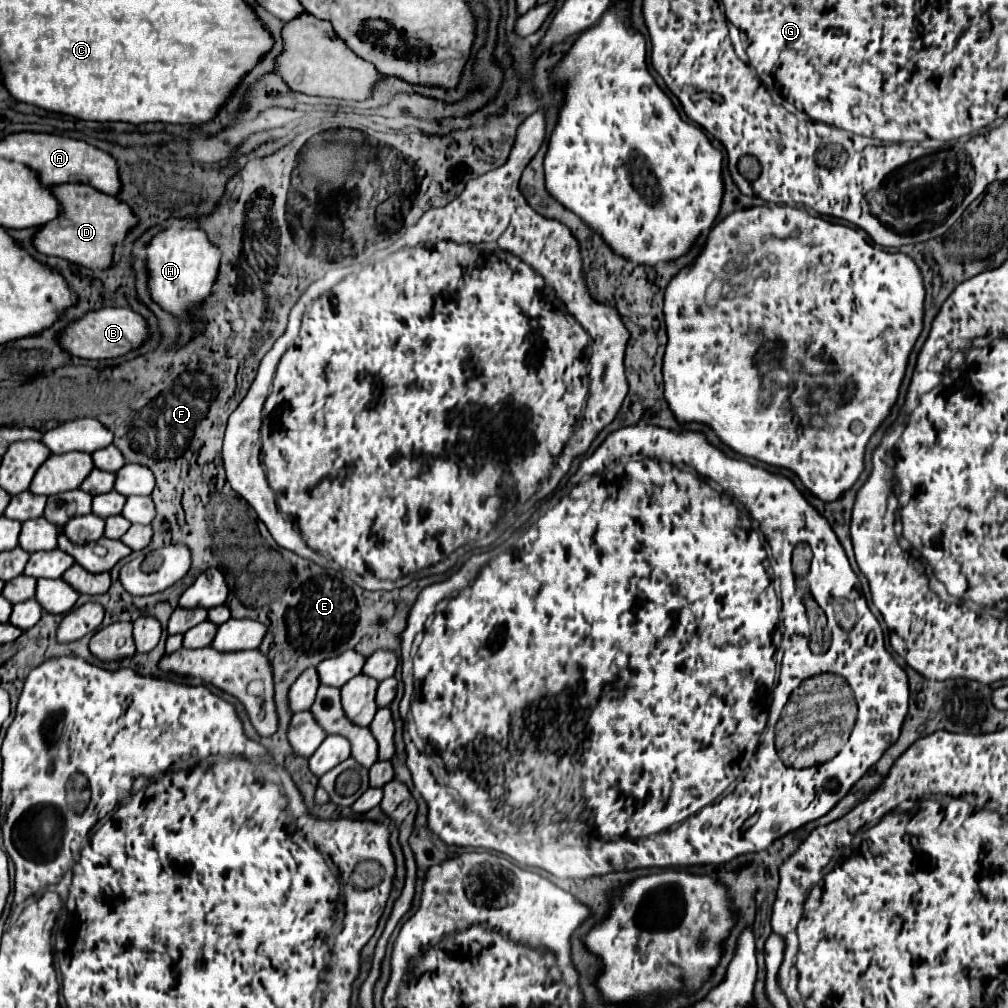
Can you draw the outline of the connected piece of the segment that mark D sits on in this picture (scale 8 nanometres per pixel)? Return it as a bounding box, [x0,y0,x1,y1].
[32,184,136,268]

